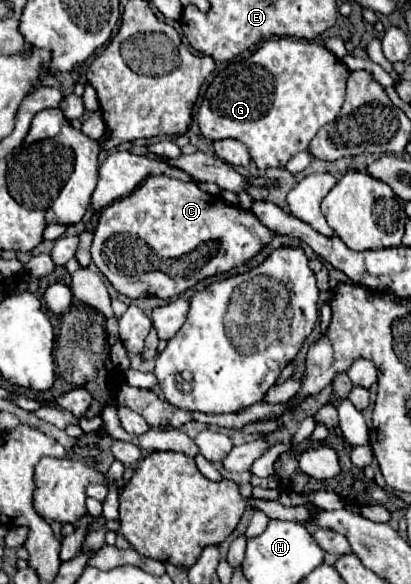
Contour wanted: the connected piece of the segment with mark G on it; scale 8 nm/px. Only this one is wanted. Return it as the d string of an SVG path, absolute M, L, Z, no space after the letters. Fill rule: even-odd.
M288 37L268 39L248 59L232 61L224 71L214 77L198 109L200 131L206 139L212 141L226 137L242 141L260 169L284 167L292 155L308 149L308 143L322 125L338 117L346 95L348 75L350 71L346 69L346 65L320 43L300 39L294 41Z

